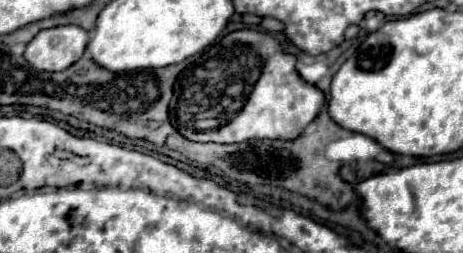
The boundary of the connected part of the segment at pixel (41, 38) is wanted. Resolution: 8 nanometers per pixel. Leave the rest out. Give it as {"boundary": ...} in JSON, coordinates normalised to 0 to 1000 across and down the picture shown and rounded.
{"boundary":[[[123,103],[89,119],[54,190],[54,237],[84,277],[127,285],[166,245],[188,182],[188,119]]]}

